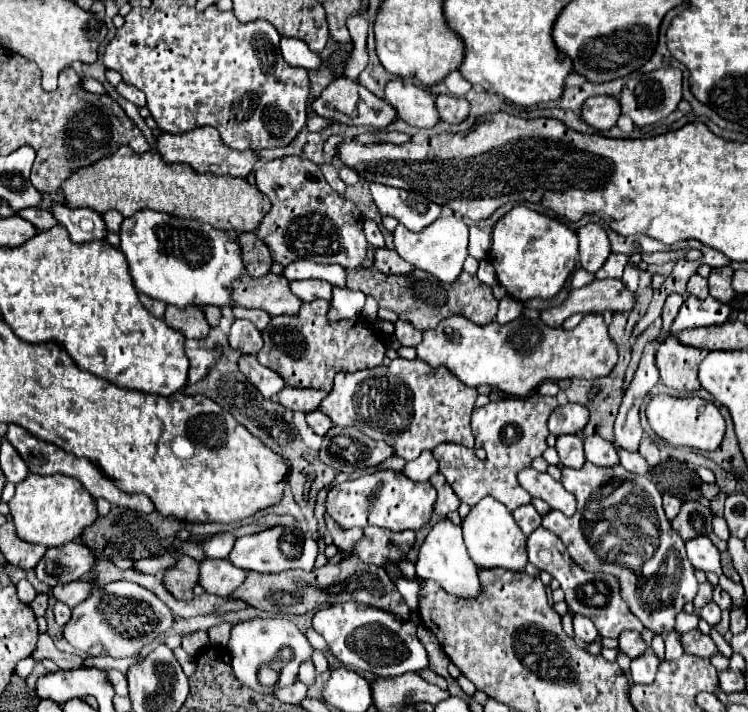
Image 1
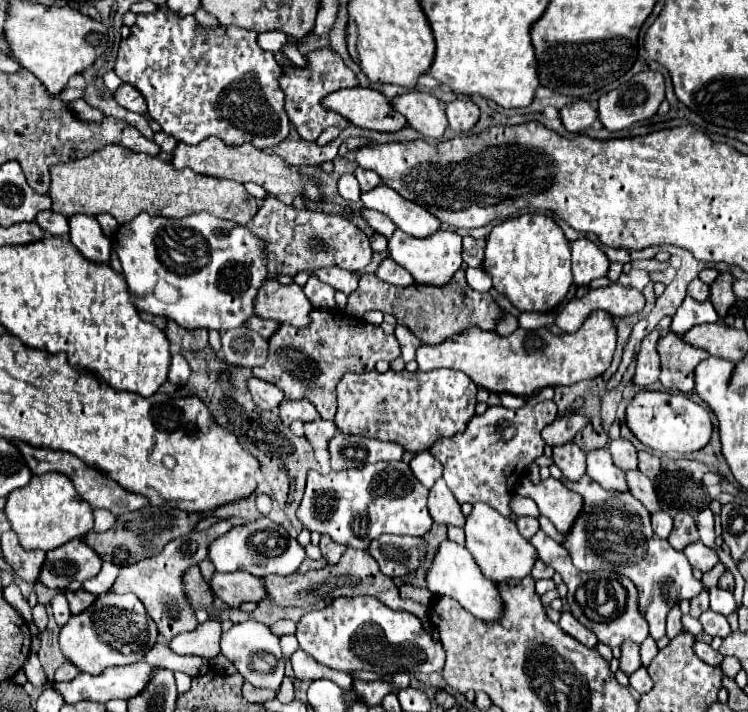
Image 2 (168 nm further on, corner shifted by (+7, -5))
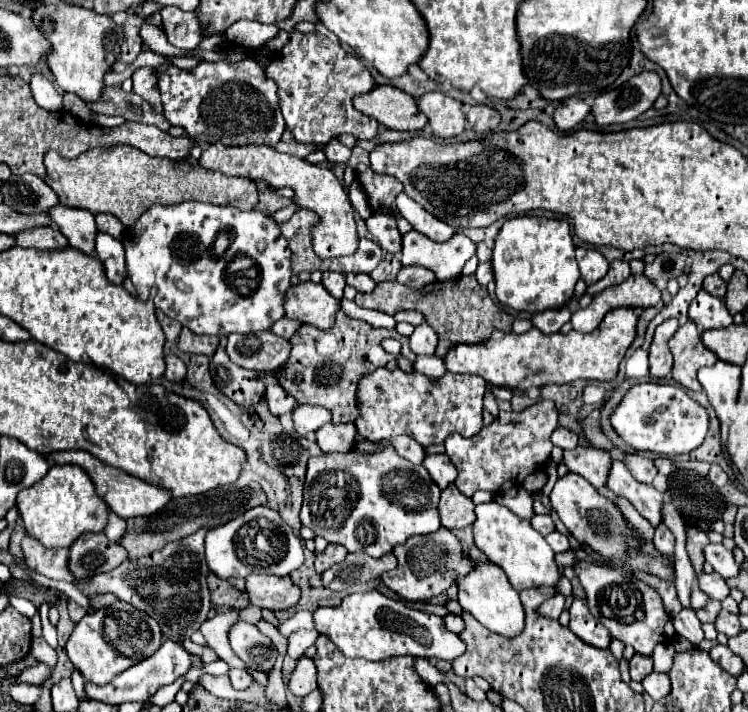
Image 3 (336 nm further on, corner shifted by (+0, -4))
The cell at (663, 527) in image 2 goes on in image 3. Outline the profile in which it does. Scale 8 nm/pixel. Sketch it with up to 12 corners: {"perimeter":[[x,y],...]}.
{"perimeter":[[662,522],[656,526],[654,548],[674,552],[674,534]]}

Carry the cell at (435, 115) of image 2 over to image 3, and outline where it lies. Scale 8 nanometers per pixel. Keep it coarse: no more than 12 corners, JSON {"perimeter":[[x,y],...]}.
{"perimeter":[[428,92],[416,100],[434,134],[456,138],[466,126],[462,102]]}

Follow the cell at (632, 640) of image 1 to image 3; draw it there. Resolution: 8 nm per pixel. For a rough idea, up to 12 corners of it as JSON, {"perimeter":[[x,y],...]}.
{"perimeter":[[636,652],[630,660],[630,676],[640,682],[652,672],[652,658]]}

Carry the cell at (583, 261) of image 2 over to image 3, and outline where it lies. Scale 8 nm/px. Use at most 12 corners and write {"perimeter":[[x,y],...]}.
{"perimeter":[[576,248],[582,280],[604,278],[610,262],[598,250]]}

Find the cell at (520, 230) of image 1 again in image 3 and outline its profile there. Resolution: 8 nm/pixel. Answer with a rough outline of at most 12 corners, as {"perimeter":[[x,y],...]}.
{"perimeter":[[510,218],[492,252],[496,296],[536,314],[574,296],[566,218]]}

